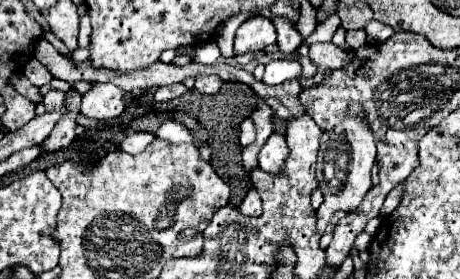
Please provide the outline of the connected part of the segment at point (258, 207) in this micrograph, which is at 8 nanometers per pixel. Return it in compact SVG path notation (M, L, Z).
M250 188L248 194L244 196L244 200L240 204L240 212L244 216L258 216L258 214L262 214L262 200L260 200L260 194L254 188Z

